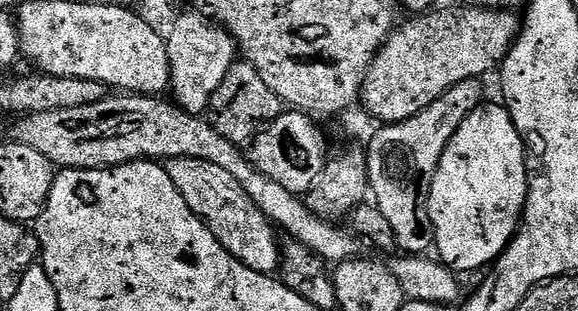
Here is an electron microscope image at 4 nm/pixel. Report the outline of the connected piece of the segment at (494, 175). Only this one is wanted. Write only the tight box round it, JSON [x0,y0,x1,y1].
[429,104,527,272]

